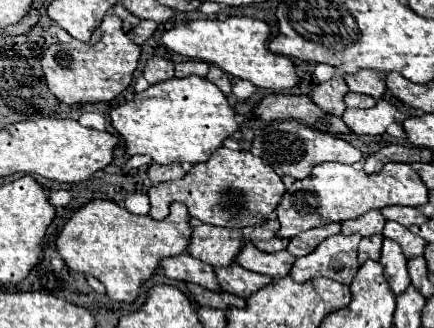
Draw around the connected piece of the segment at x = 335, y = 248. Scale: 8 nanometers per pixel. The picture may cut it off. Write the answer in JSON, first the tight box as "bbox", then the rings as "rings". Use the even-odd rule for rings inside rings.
{"bbox":[290,235,360,285],"rings":[[[332,235],[324,239],[312,253],[294,261],[294,269],[290,269],[290,277],[296,283],[310,281],[314,277],[328,277],[342,285],[350,285],[356,271],[356,251],[360,243],[360,235]]]}

